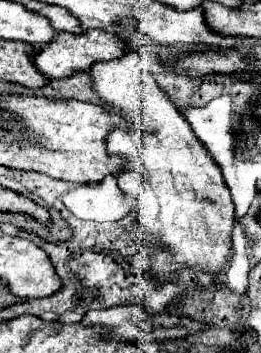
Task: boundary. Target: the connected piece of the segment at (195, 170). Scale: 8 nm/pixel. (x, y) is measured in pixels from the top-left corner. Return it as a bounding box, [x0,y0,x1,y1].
[89,19,235,281]

